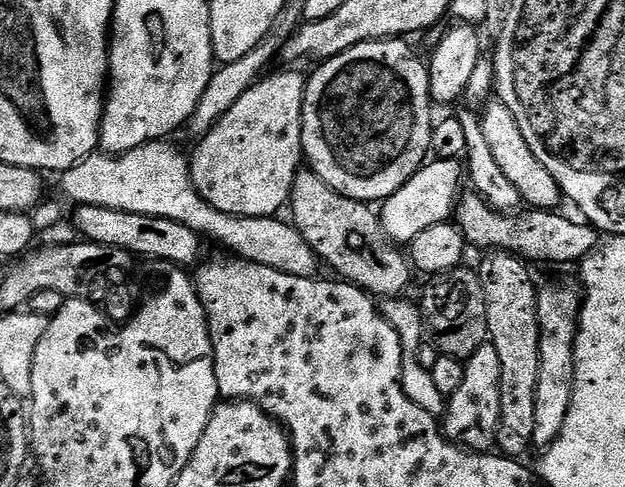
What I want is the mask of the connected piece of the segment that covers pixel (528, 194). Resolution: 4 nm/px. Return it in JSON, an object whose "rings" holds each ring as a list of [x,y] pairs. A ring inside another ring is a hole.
{"rings":[[[500,100],[490,101],[481,114],[481,123],[483,124],[483,137],[487,140],[487,145],[491,147],[491,152],[495,155],[495,161],[499,168],[503,168],[503,173],[515,188],[519,188],[519,196],[526,207],[534,210],[552,210],[556,211],[560,202],[563,202],[563,195],[559,184],[539,164],[535,152],[523,140],[523,132],[519,132],[519,124],[515,124],[515,116],[506,108]]]}

